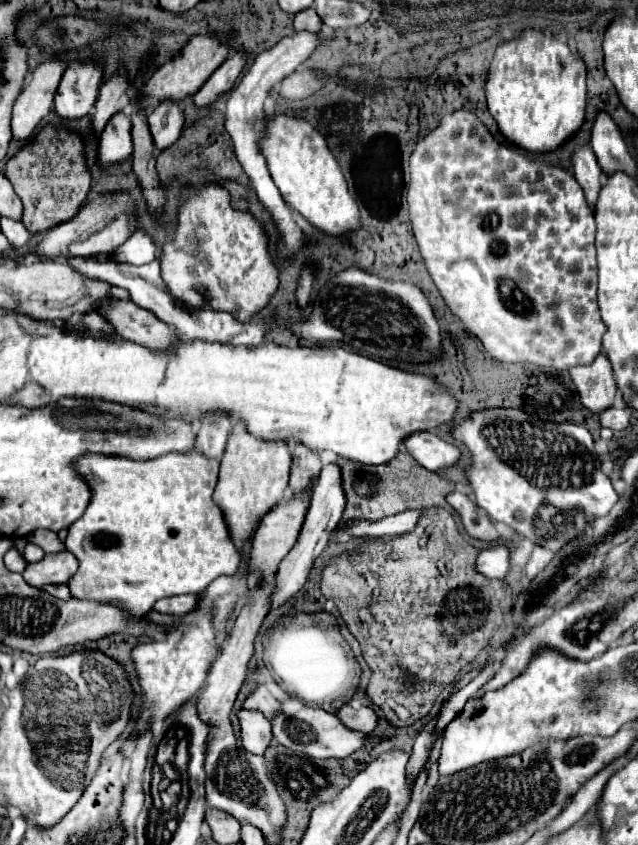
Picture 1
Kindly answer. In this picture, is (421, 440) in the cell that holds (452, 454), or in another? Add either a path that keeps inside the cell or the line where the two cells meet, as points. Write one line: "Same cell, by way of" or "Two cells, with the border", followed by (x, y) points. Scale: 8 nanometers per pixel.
Same cell, by way of (428, 447)

